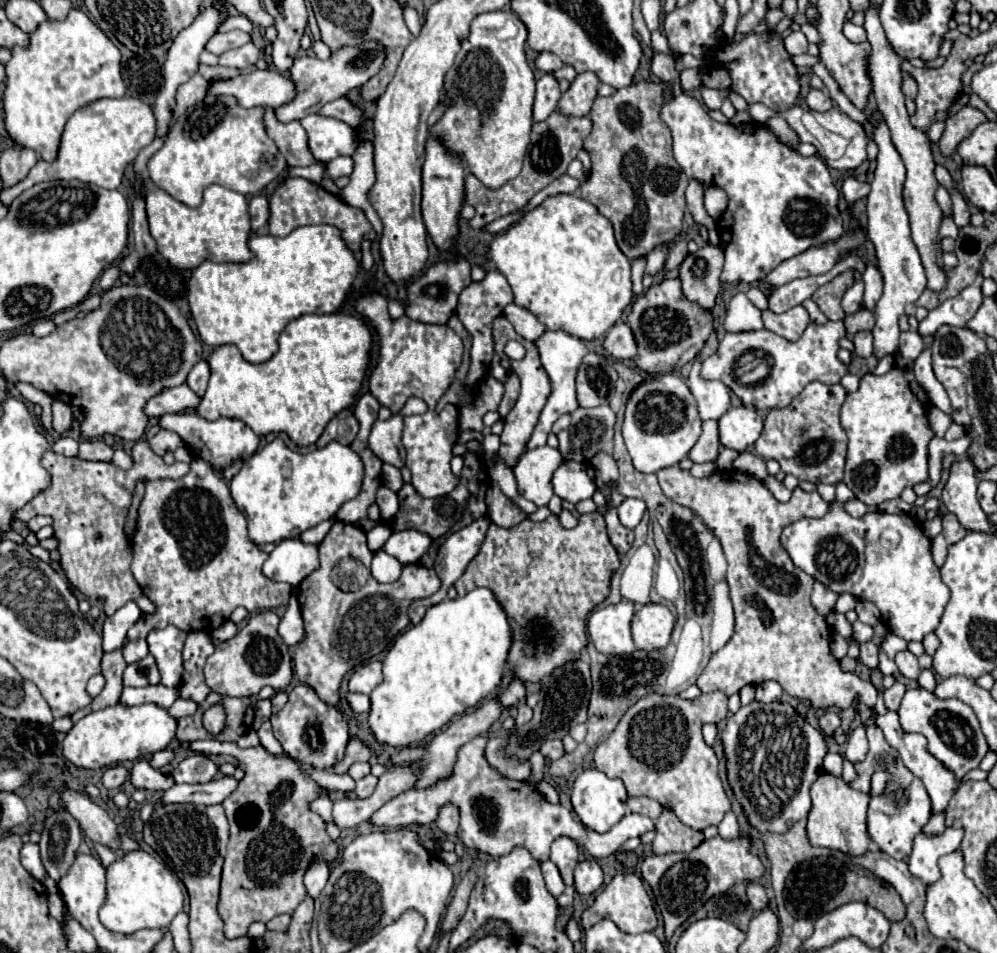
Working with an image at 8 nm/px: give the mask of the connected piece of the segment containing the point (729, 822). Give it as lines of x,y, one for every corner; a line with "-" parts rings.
728,812
724,816
724,820
718,824
718,830
720,830
720,836
724,840
734,840
740,836
740,826
738,826
738,818
734,812

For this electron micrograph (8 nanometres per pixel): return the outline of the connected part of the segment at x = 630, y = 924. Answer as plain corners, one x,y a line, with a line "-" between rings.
622,872
622,874
616,874
612,878
612,882
596,896
594,904
588,906
582,916
580,916
580,926
582,930
588,930
592,928
596,922
600,920
612,920
622,932
628,932
628,934
640,934
640,932
652,932
656,928
656,912
654,912
654,906
652,906
652,900
642,884
642,880
632,874
632,872

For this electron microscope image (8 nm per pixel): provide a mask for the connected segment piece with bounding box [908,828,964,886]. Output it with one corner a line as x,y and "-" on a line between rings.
946,828
942,836
918,834
914,838
914,850
910,854
910,874
920,878
926,886
940,880
938,858
958,850
962,836
962,828

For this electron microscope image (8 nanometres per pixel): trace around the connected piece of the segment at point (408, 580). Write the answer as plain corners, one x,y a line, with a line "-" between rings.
336,518
326,538
318,544
318,552
320,568
306,576
298,586
298,602
306,634
294,652
294,672
300,682
312,686
324,702
336,706
342,676
350,668
362,664
364,658
380,654
388,642
394,642
394,638
410,624
408,608
412,600
432,596
440,588
440,578
434,570
428,570
422,564
408,564
404,566
400,580
392,584
380,584
370,578
358,592
342,592
330,578
334,562
356,558
364,562
364,566
370,566
374,554
366,546
364,530

